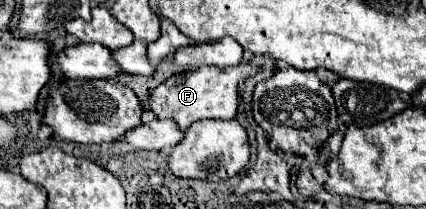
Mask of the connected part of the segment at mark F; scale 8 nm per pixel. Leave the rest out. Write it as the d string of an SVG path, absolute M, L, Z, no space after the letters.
M251 63L237 67L201 67L169 77L149 97L149 109L157 119L173 119L181 131L199 119L233 119L237 113L237 87L239 81L255 75L259 69Z

